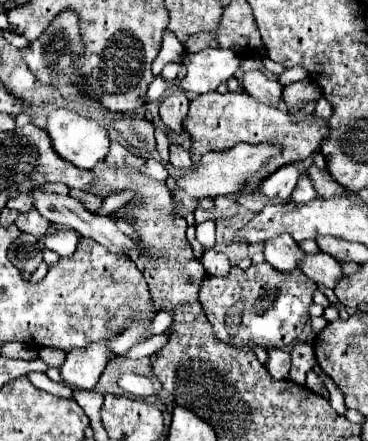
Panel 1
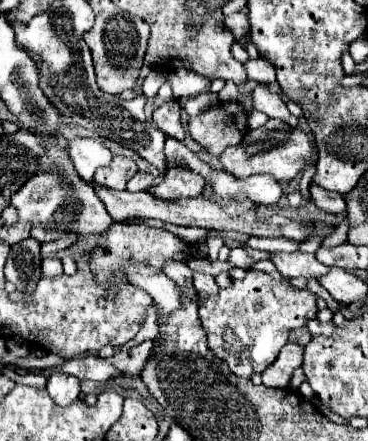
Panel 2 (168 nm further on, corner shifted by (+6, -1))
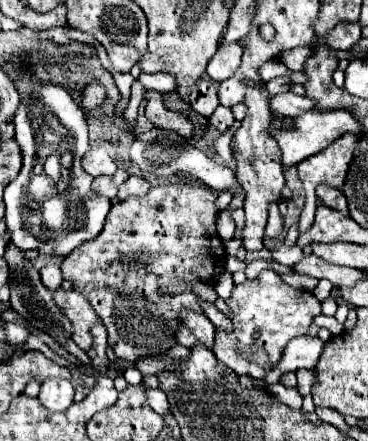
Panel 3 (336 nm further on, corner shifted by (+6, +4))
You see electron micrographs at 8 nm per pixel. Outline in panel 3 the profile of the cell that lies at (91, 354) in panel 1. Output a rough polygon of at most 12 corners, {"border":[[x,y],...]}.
{"border":[[50,378],[38,400],[52,412],[64,412],[74,402],[74,386]]}

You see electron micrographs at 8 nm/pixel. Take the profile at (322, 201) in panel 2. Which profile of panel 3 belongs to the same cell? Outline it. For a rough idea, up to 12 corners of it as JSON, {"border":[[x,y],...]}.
{"border":[[318,186],[316,194],[324,206],[348,214],[340,190]]}

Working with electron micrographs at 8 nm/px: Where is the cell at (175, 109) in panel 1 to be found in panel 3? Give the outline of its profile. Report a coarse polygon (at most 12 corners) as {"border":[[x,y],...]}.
{"border":[[146,90],[146,118],[158,128],[190,138],[194,128],[182,112],[162,104],[162,94]]}

